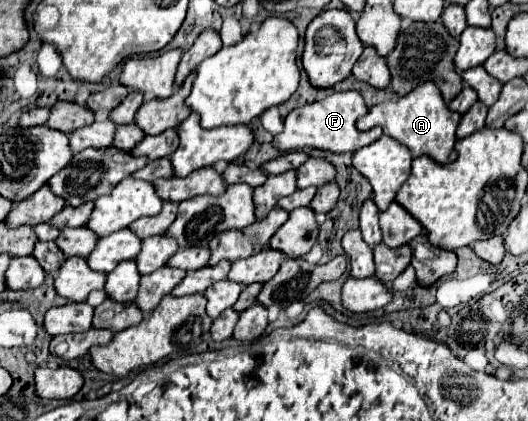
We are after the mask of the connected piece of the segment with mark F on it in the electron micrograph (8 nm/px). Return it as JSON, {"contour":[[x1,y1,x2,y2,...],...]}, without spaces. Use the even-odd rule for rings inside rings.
{"contour":[[344,91,344,93,334,93,328,95,322,101,308,103,304,107,292,109,284,121,284,131,278,133,272,141,272,145,280,151,298,151,304,147,316,147,316,149,326,149,326,151,358,151,364,145,370,145,382,135,382,127,374,127,370,131,358,131,356,129,356,119,366,115,368,107,364,103,364,97,358,91]]}

